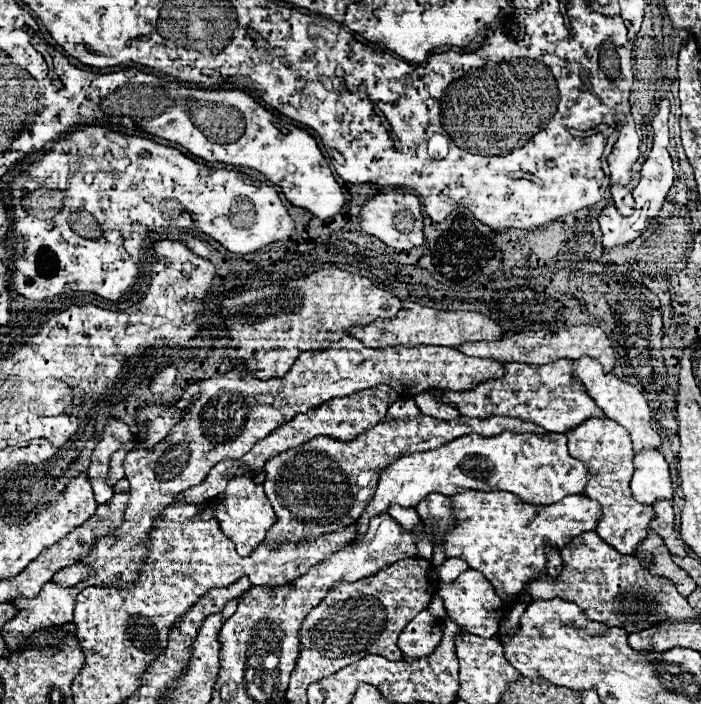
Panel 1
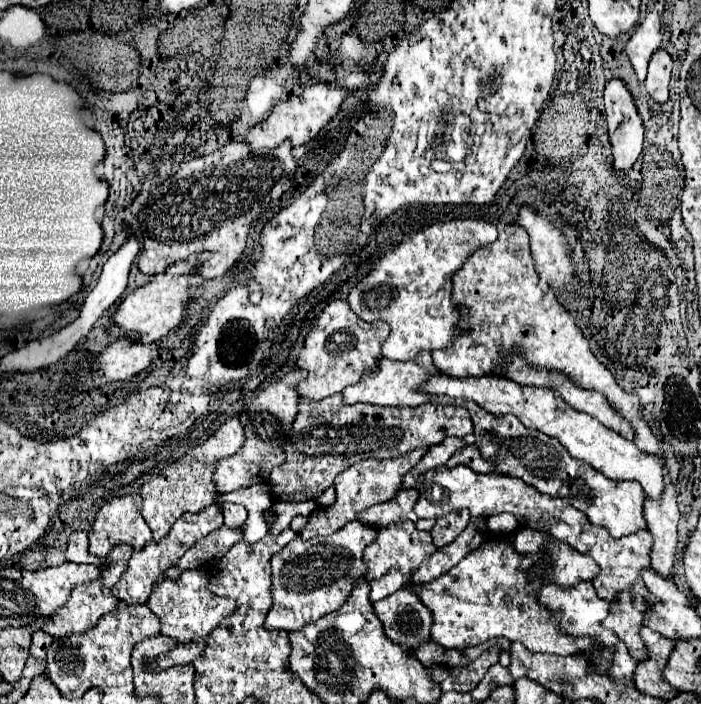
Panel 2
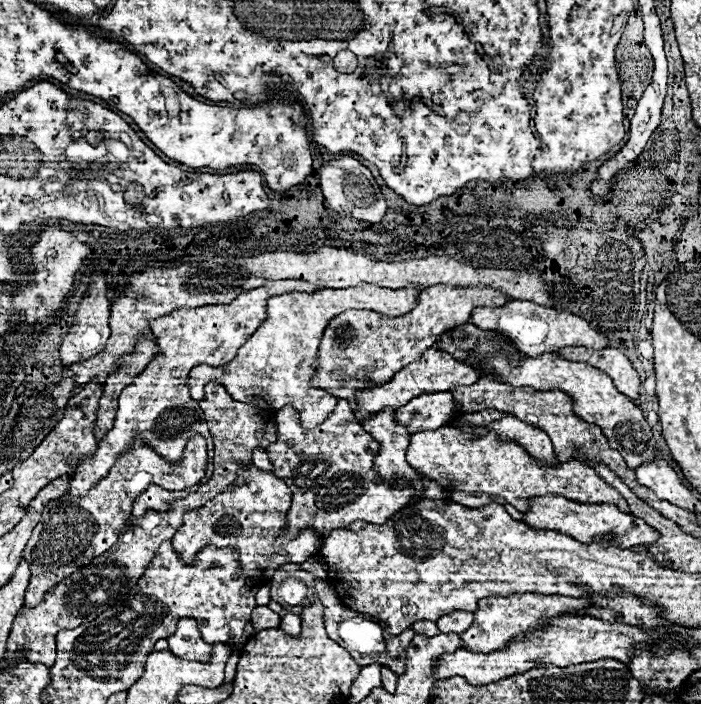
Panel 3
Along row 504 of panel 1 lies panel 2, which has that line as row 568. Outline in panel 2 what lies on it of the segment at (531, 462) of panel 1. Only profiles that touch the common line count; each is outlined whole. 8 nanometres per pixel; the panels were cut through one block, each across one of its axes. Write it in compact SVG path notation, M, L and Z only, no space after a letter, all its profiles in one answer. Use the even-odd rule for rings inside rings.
M404 520L404 522L396 522L384 528L378 528L378 536L376 540L364 550L364 564L368 568L366 572L366 580L374 580L384 576L390 568L400 568L400 572L408 572L412 574L424 558L428 558L430 554L434 554L434 544L432 544L432 536L430 532L420 532L416 530L414 522Z

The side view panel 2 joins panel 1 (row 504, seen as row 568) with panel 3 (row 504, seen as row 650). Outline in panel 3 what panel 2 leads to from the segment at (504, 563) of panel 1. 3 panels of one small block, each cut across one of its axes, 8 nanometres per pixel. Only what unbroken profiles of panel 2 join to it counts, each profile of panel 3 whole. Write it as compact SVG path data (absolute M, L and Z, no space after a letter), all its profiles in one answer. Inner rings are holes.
M562 496L532 498L530 510L526 512L524 522L536 530L554 530L554 532L568 534L574 540L584 542L584 544L594 542L594 538L598 538L598 536L610 536L610 538L614 538L616 544L620 544L624 548L628 548L628 546L648 548L652 542L656 542L656 538L660 538L656 534L656 530L652 530L652 526L648 526L642 518L624 514L614 504L578 504L578 502L570 502Z

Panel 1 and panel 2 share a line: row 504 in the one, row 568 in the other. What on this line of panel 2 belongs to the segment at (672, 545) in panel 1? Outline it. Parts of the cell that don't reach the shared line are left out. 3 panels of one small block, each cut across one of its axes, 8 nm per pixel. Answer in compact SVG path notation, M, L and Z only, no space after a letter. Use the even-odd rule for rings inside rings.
M668 470L664 472L666 480L666 492L658 500L646 498L644 504L644 518L648 524L648 532L654 538L650 558L652 558L652 568L664 576L672 578L672 566L674 566L674 552L676 552L676 526L680 520L680 512L676 506L676 490L670 482Z

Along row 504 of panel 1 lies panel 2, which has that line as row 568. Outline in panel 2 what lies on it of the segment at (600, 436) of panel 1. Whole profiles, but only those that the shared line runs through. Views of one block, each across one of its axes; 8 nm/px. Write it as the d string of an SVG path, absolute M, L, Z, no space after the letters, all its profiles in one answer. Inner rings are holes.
M462 464L454 468L440 466L440 468L432 468L424 472L414 488L420 494L414 506L414 512L418 518L440 518L458 508L468 508L472 516L484 516L484 518L500 514L500 512L510 512L516 516L522 528L530 526L532 530L544 530L550 536L556 536L558 540L570 544L578 552L594 558L594 562L602 570L594 582L594 588L600 598L612 602L624 590L632 594L640 594L644 598L650 596L648 588L644 588L644 580L640 580L640 572L644 568L650 568L648 550L652 548L652 536L648 534L648 530L640 530L632 536L624 536L616 540L608 534L606 528L592 524L588 516L584 516L584 512L572 508L562 498L552 498L548 494L542 494L536 488L522 482L520 478L498 476L496 472L476 474L474 470Z

